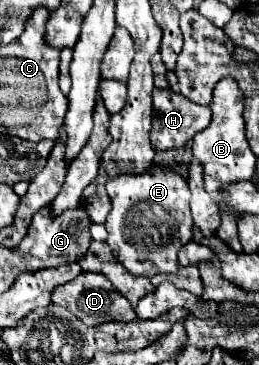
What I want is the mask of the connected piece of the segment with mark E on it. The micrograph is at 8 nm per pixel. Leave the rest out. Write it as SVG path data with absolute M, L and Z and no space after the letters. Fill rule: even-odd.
M151 165L149 171L139 175L117 175L105 185L105 191L111 201L105 227L113 257L131 275L139 277L177 271L177 251L189 243L193 235L187 179L169 167Z

